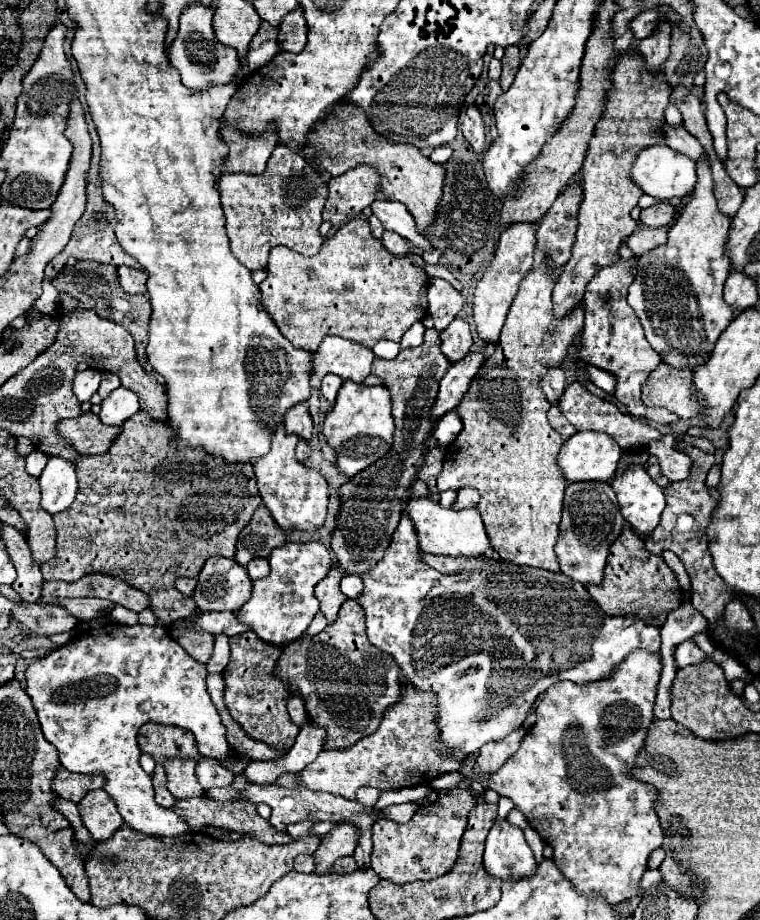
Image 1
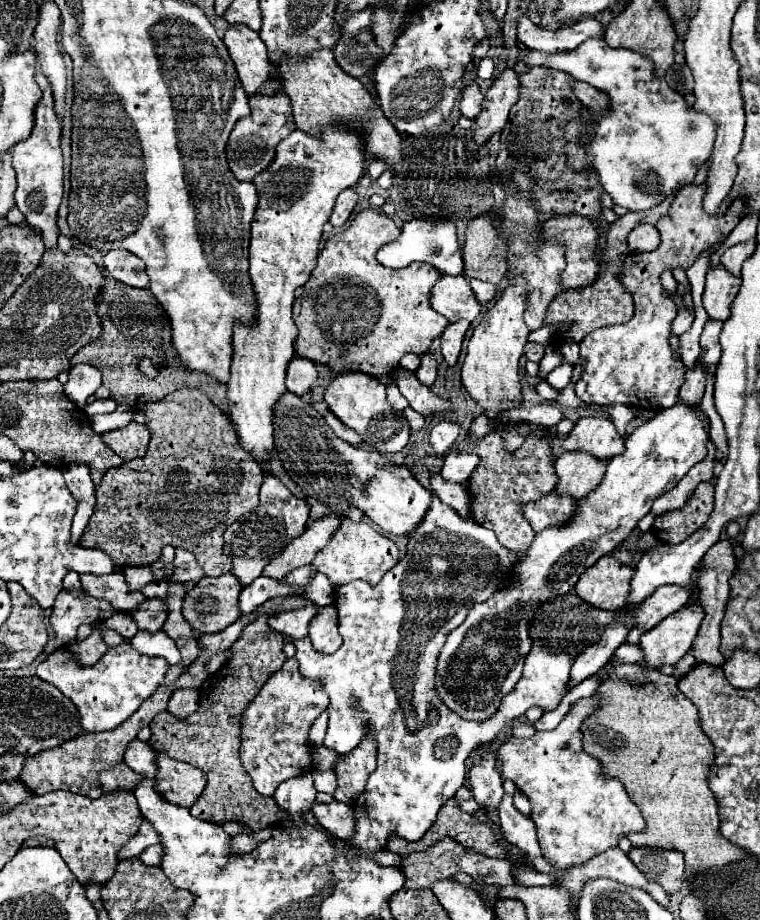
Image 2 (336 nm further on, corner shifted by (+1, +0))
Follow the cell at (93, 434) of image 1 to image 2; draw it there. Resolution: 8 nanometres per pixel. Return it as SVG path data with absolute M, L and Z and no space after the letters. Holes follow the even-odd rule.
M132 421L126 427L102 433L102 441L124 461L130 461L146 455L150 443L150 429L146 425L138 425Z

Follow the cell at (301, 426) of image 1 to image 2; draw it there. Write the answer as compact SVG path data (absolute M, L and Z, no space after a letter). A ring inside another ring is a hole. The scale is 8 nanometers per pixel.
M294 357L286 369L286 389L290 393L304 397L316 383L316 377L318 377L316 365L310 359Z

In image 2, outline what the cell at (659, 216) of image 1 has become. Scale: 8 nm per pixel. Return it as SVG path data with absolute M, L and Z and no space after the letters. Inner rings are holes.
M638 225L628 235L628 247L634 253L650 253L660 245L660 235L654 225Z

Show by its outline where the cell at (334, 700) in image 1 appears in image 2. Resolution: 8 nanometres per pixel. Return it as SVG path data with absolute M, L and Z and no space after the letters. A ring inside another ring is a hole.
M364 737L356 749L336 759L334 763L334 773L338 779L334 799L352 805L354 799L364 791L364 785L374 769L376 769L374 741L370 741L370 737Z

